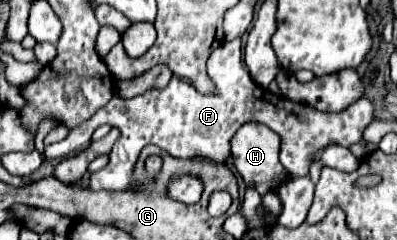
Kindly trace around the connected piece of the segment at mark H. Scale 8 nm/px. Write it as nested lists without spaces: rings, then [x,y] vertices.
[[[245,123],[231,139],[231,155],[233,155],[233,165],[237,173],[243,177],[245,185],[257,189],[259,195],[275,191],[289,177],[287,169],[283,169],[279,161],[279,135],[271,131],[267,125]]]

